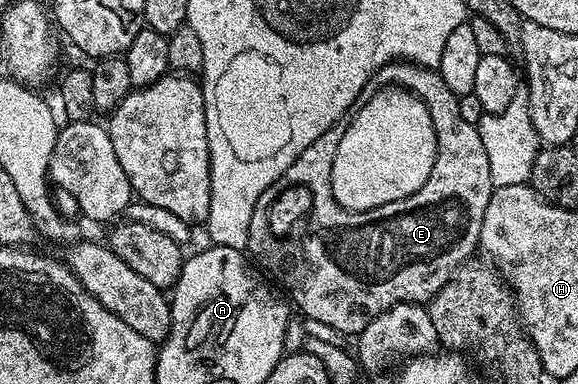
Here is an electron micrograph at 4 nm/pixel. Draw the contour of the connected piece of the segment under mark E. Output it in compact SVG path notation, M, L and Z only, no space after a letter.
M409 65L404 69L406 70L405 79L409 82L405 82L408 90L413 92L414 95L425 103L427 112L431 115L431 122L434 125L435 137L437 138L435 163L431 168L430 176L427 177L427 181L424 182L421 189L416 190L415 193L411 193L410 196L403 197L402 200L397 200L391 204L383 204L382 207L372 208L370 211L348 211L340 207L335 201L333 190L331 189L333 154L335 153L335 149L339 149L339 141L345 132L345 127L338 125L328 127L322 135L315 137L315 141L311 141L311 145L307 145L307 149L303 149L303 153L299 153L296 161L271 186L263 189L263 193L259 197L259 201L255 201L255 209L251 213L248 254L262 268L265 266L289 290L290 296L288 295L288 298L291 300L292 306L296 310L298 307L302 311L298 312L305 319L323 321L327 325L333 326L334 329L339 329L346 337L356 336L375 317L379 317L379 313L391 309L391 305L399 305L400 303L428 304L429 300L435 297L435 293L439 293L439 289L443 289L443 285L449 280L450 275L472 256L469 254L473 250L475 252L478 250L481 242L481 230L483 229L483 213L487 213L487 201L491 201L495 190L491 181L491 165L487 165L487 152L483 150L483 137L479 137L475 124L471 121L463 121L463 117L459 113L459 96L451 93L451 89L447 89L447 85L441 80L436 70L428 67L418 67L416 65Z

